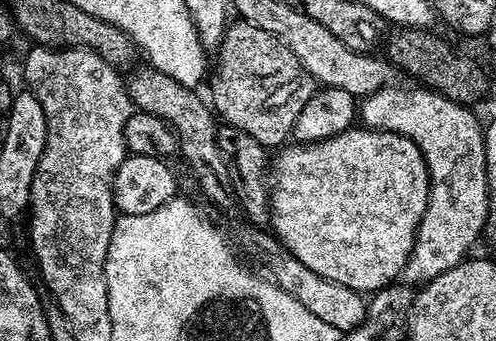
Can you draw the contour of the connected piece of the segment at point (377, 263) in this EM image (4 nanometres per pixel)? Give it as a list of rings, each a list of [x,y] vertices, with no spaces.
[[[363,126],[347,128],[342,134],[317,144],[293,143],[291,147],[285,147],[283,149],[285,152],[274,160],[274,183],[270,188],[270,228],[276,239],[283,244],[286,252],[289,252],[298,262],[302,262],[302,266],[314,270],[314,274],[330,282],[350,286],[355,292],[361,294],[376,292],[384,287],[387,289],[389,287],[387,284],[395,276],[399,277],[403,273],[416,241],[416,231],[422,222],[422,214],[428,205],[428,167],[422,158],[422,150],[418,150],[418,146],[414,146],[414,142],[410,142],[410,138],[406,138],[401,132],[383,132],[381,128]]]

